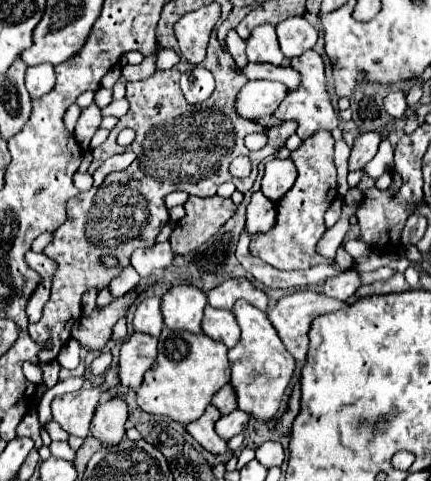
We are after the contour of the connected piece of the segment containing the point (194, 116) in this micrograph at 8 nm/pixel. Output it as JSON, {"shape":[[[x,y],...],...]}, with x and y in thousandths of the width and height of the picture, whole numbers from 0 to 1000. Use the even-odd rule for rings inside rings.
{"shape":[[[494,73],[490,89],[485,89],[485,110],[480,110],[476,127],[466,131],[466,139],[485,143],[494,152],[499,168],[503,168],[503,181],[499,181],[494,198],[466,218],[439,218],[425,206],[420,189],[415,189],[415,160],[429,148],[443,143],[443,131],[434,131],[429,123],[420,123],[411,131],[411,139],[401,139],[392,148],[364,148],[346,164],[295,173],[295,206],[304,214],[299,235],[290,243],[281,243],[276,260],[253,277],[248,293],[234,306],[216,310],[216,339],[206,347],[206,360],[220,360],[239,343],[244,331],[253,331],[258,322],[281,318],[281,314],[309,314],[309,318],[318,318],[318,331],[304,339],[304,347],[295,356],[253,360],[244,380],[230,393],[211,393],[202,401],[183,401],[179,410],[160,414],[155,418],[155,459],[123,484],[123,497],[100,518],[100,526],[179,526],[179,559],[165,559],[165,555],[132,555],[128,559],[128,572],[123,572],[123,584],[118,584],[118,613],[114,613],[109,634],[100,638],[100,655],[95,655],[95,663],[86,672],[67,672],[63,688],[67,688],[67,696],[72,696],[72,705],[81,713],[100,713],[109,705],[123,709],[123,730],[90,730],[90,755],[132,746],[142,721],[151,717],[151,709],[165,696],[165,676],[188,659],[188,613],[197,609],[197,601],[206,601],[206,597],[225,597],[225,601],[248,597],[253,584],[276,572],[276,559],[299,547],[299,534],[304,534],[304,526],[313,518],[360,509],[360,493],[364,493],[369,476],[378,468],[387,468],[387,459],[392,459],[392,439],[383,430],[383,405],[387,401],[397,401],[397,397],[439,397],[439,405],[494,410],[503,401],[503,389],[536,372],[531,343],[536,343],[536,335],[545,326],[573,322],[582,335],[601,335],[606,339],[615,326],[638,322],[643,306],[657,301],[661,289],[675,277],[684,277],[684,268],[689,268],[684,252],[661,252],[661,256],[638,260],[638,264],[610,264],[610,260],[601,260],[592,252],[578,252],[578,247],[564,247],[564,243],[555,243],[545,235],[545,222],[541,222],[545,218],[545,202],[559,189],[559,181],[573,173],[573,164],[559,152],[559,143],[545,135],[545,127],[536,123],[536,114],[508,94],[503,73]],[[285,264],[304,264],[318,277],[309,301],[295,306],[295,310],[281,310],[267,297],[271,277]],[[578,277],[615,277],[619,289],[624,289],[619,301],[610,310],[601,310],[601,314],[578,314],[564,301],[564,289]],[[239,530],[271,534],[276,551],[262,555],[262,559],[244,555],[244,547],[230,547],[230,534],[239,534]]]}

